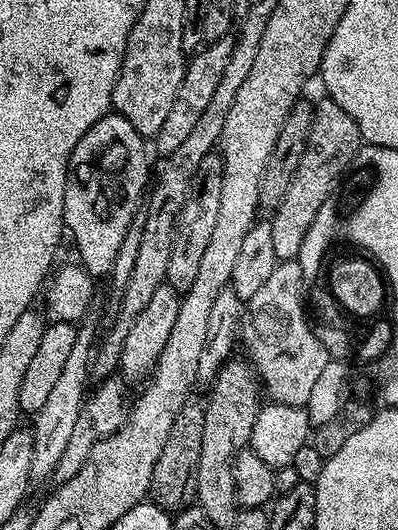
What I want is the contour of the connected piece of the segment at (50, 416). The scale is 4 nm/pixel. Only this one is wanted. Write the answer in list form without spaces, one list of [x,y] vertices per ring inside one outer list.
[[[82,323],[77,326],[76,343],[72,343],[72,352],[64,363],[64,372],[60,374],[56,388],[48,394],[44,407],[40,407],[40,411],[33,414],[34,442],[32,443],[31,482],[38,483],[38,481],[46,480],[49,482],[53,478],[56,467],[60,463],[60,455],[64,455],[72,430],[76,427],[76,415],[80,413],[82,402],[87,396],[86,381],[88,382],[90,377],[90,363],[92,350],[96,345],[96,336],[94,337],[93,327],[86,324]]]

